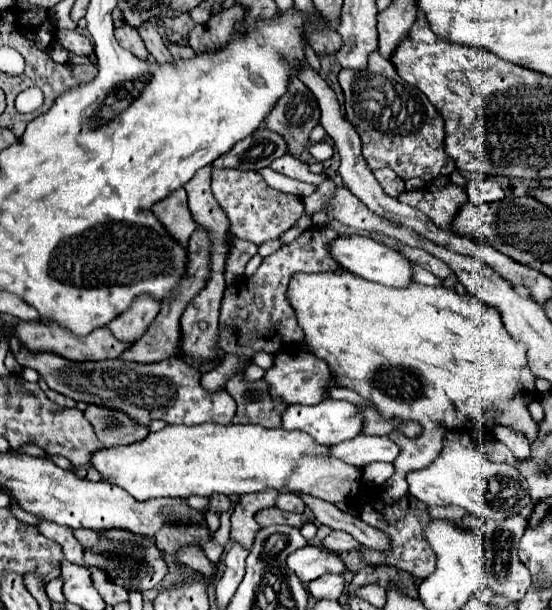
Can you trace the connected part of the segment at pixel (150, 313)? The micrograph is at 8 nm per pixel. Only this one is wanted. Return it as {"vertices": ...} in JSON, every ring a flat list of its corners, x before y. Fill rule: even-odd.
{"vertices":[[139,296,139,300,131,304,131,312,123,312,119,320,113,320,109,324,109,330,117,340,135,344,147,332,157,312,159,312,159,304,155,304,155,300,147,300,147,296]]}

